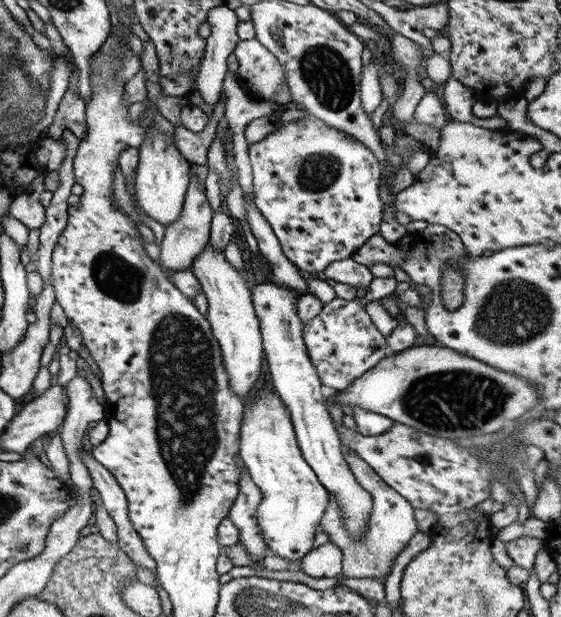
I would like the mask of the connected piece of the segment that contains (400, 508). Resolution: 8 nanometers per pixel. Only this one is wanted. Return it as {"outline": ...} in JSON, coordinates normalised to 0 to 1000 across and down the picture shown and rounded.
{"outline":[[[622,729],[619,734],[611,734],[610,741],[635,783],[649,796],[656,796],[660,806],[663,806],[663,825],[656,836],[656,846],[652,846],[652,865],[638,875],[620,869],[620,862],[613,856],[613,843],[610,843],[608,831],[604,831],[602,817],[599,817],[595,804],[585,794],[581,794],[585,817],[581,817],[579,830],[570,838],[563,864],[585,867],[585,878],[597,880],[610,891],[608,935],[672,937],[686,929],[693,930],[702,904],[743,864],[742,846],[734,833],[738,823],[724,814],[720,806],[688,788],[684,780],[677,778],[677,773],[660,760],[660,754],[642,744],[635,733]]]}

